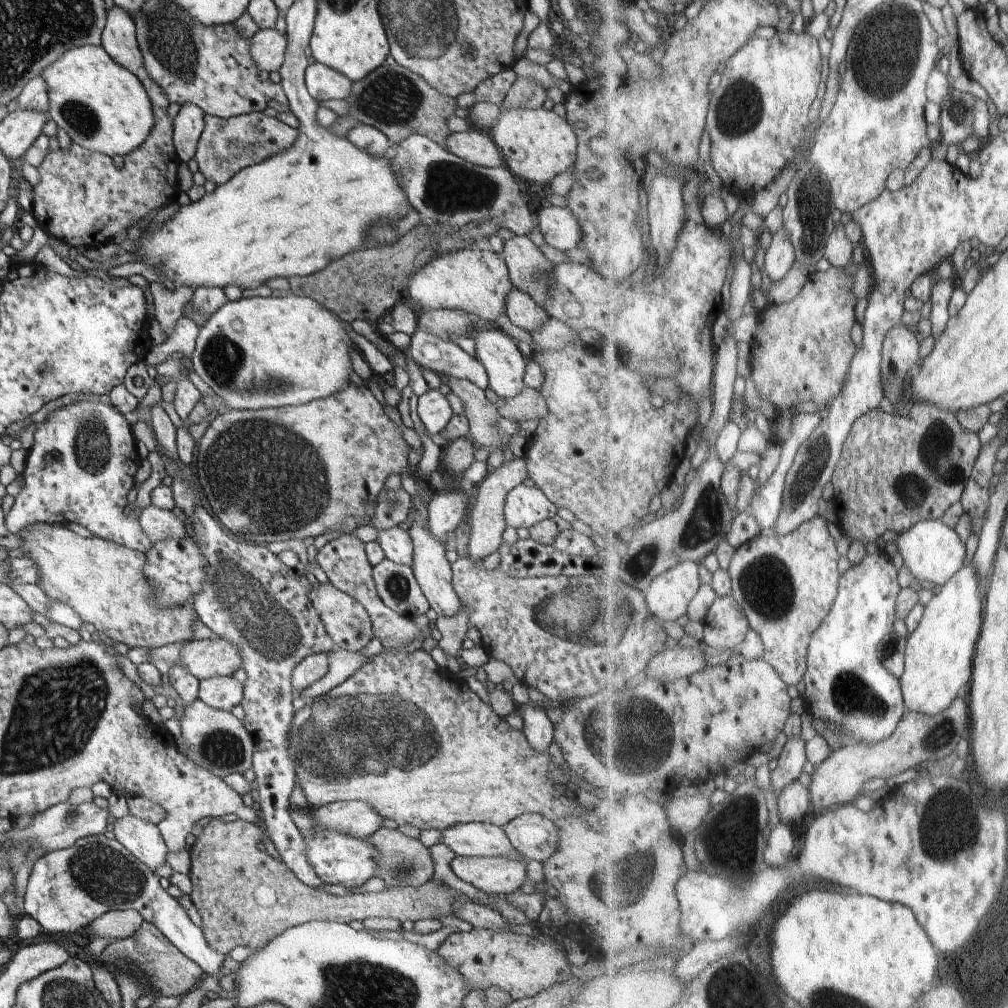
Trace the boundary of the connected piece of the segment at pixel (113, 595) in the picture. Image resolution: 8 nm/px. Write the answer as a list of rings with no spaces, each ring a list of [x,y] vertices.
[[[34,523],[25,526],[18,534],[22,536],[21,547],[24,546],[25,556],[30,557],[39,566],[38,586],[52,601],[60,601],[70,605],[83,622],[95,626],[99,633],[115,642],[123,642],[131,649],[152,649],[177,642],[192,640],[192,621],[198,619],[192,604],[178,608],[162,609],[155,603],[153,590],[147,578],[143,576],[145,563],[144,553],[133,551],[100,537],[85,538],[63,526],[62,523]]]

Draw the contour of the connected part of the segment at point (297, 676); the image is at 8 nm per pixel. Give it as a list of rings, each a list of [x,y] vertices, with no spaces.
[[[316,653],[303,658],[292,670],[291,684],[294,692],[299,694],[301,690],[318,682],[329,669],[328,654]]]

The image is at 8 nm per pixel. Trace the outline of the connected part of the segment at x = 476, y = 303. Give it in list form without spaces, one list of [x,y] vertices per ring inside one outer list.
[[[460,249],[438,255],[416,269],[409,276],[404,295],[410,294],[410,300],[426,311],[454,309],[496,322],[506,310],[506,297],[512,288],[506,261],[500,253]]]

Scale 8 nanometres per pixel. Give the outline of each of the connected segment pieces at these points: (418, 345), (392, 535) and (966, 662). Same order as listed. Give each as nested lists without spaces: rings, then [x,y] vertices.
[[[417,329],[411,338],[411,347],[406,356],[421,367],[430,368],[440,376],[469,380],[483,391],[489,387],[483,362],[468,355],[456,343],[445,341],[420,329]]]
[[[400,527],[379,530],[376,541],[383,548],[386,558],[398,564],[411,566],[413,542],[407,530]]]
[[[964,567],[927,605],[919,629],[909,636],[907,671],[901,678],[910,713],[937,715],[967,695],[985,626],[982,582],[976,567]]]

